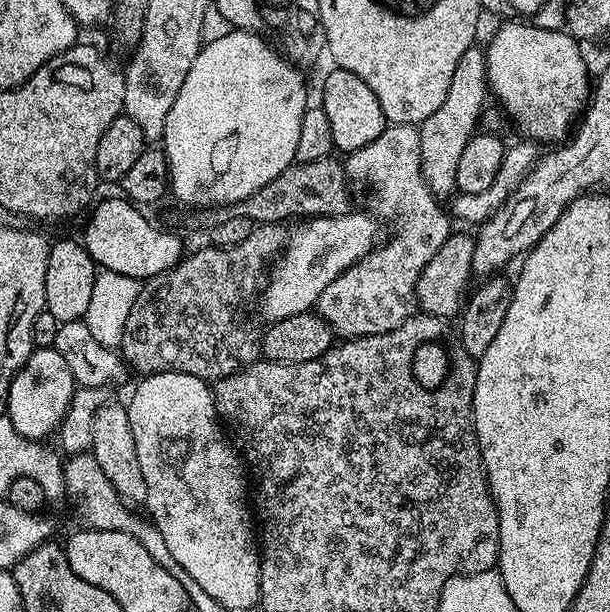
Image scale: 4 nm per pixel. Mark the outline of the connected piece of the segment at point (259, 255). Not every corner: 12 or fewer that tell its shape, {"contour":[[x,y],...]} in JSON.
{"contour":[[281,224],[147,280],[120,352],[213,383],[259,360],[238,308]]}

